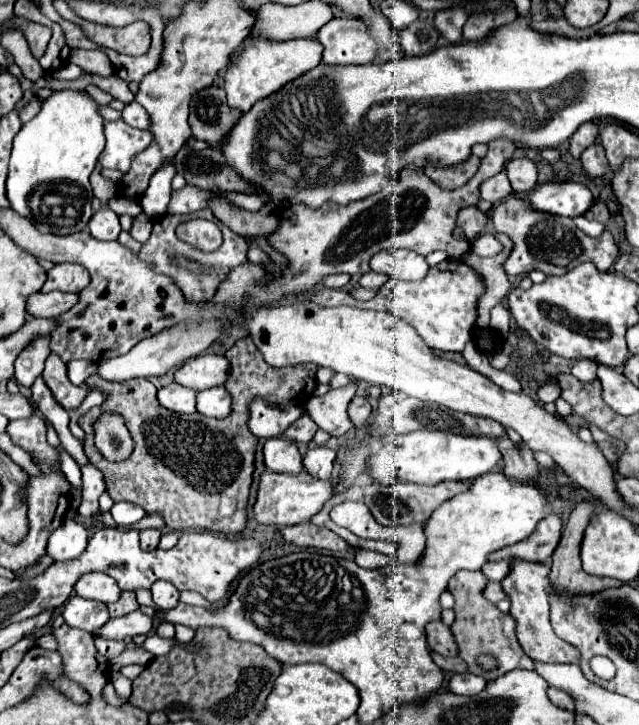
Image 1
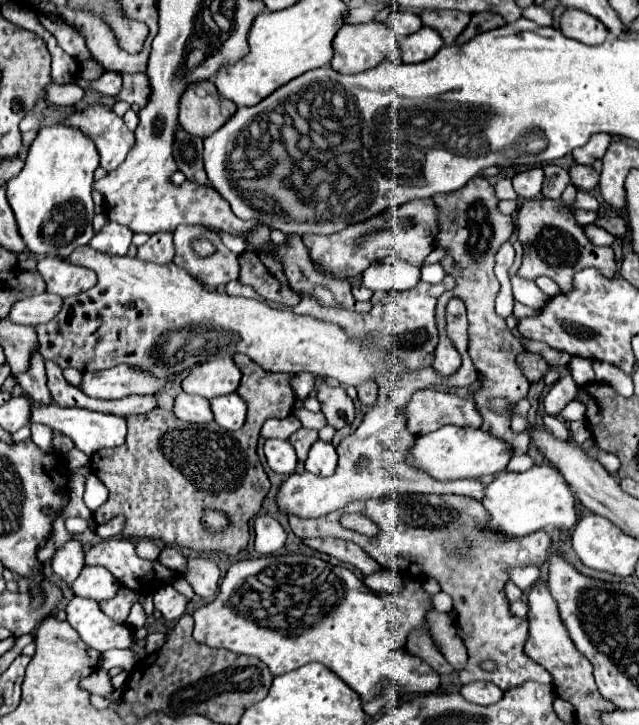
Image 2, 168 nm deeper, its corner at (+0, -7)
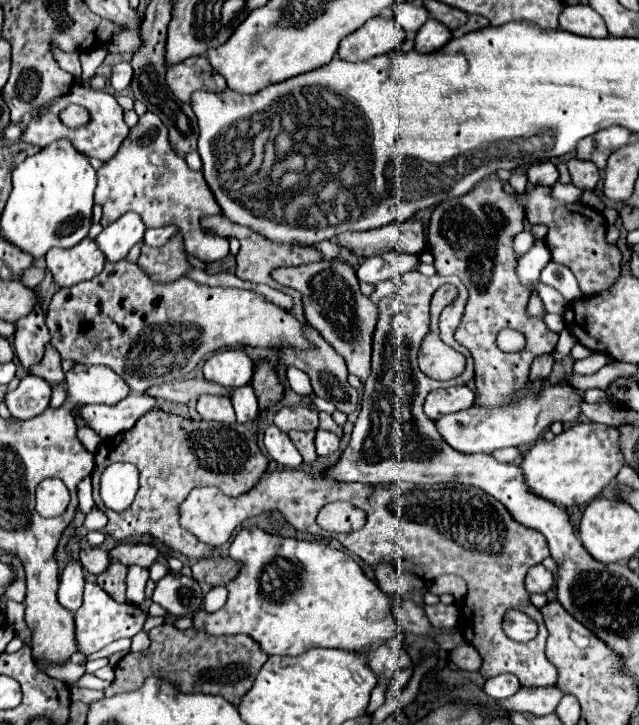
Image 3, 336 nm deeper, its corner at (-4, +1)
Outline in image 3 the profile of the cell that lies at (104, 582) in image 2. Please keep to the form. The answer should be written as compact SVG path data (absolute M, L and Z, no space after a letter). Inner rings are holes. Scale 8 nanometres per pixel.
M83 548L79 552L79 560L81 560L83 568L91 574L101 574L111 564L109 556L103 548Z

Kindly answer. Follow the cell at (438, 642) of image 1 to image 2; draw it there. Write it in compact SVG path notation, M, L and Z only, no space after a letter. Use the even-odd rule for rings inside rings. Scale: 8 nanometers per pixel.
M437 610L429 612L427 616L429 622L429 630L431 630L431 638L435 642L435 646L439 648L439 652L445 656L445 660L455 668L455 670L463 670L467 664L467 650L463 640L457 636L455 622L447 616L441 614Z

